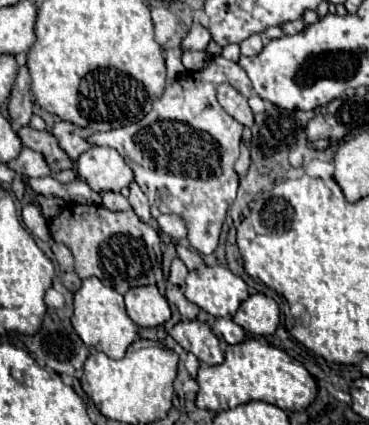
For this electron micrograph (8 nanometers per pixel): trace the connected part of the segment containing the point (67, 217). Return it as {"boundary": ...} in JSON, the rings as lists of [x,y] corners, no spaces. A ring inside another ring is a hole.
{"boundary":[[[70,204],[50,222],[50,234],[54,242],[70,248],[80,278],[96,276],[104,284],[112,284],[120,294],[126,294],[134,286],[156,284],[156,276],[162,274],[158,232],[150,224],[138,220],[134,210],[112,212],[104,206]]]}

